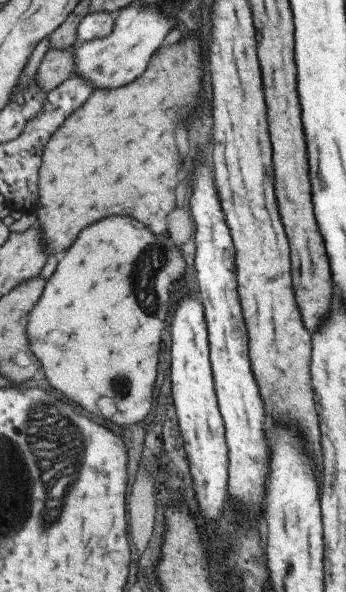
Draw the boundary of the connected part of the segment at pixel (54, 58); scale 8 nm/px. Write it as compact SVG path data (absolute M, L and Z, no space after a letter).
M69 46L63 50L55 50L55 48L50 47L46 50L33 76L43 92L48 93L53 90L75 72L73 49L73 46Z

